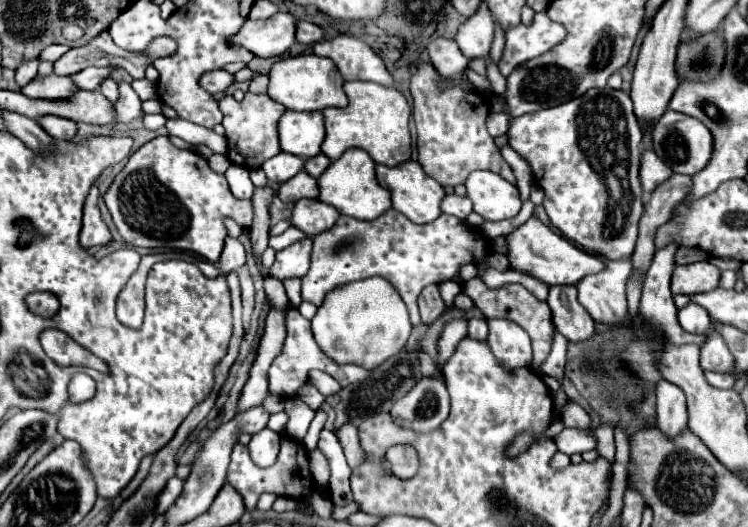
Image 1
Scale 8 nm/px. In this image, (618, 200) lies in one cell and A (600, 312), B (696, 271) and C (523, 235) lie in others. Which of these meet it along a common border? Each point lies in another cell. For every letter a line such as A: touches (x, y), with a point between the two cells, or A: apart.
A: touches (617, 259)
B: apart
C: touches (576, 244)

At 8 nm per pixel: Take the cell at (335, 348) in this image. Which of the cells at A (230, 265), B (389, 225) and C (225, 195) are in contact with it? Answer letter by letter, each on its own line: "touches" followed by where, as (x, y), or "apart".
A: apart
B: touches (390, 287)
C: apart

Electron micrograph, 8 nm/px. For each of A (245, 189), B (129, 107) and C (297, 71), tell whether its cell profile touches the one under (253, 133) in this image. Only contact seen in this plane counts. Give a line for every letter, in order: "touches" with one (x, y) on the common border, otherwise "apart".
A: touches (241, 166)
B: apart
C: touches (277, 101)

